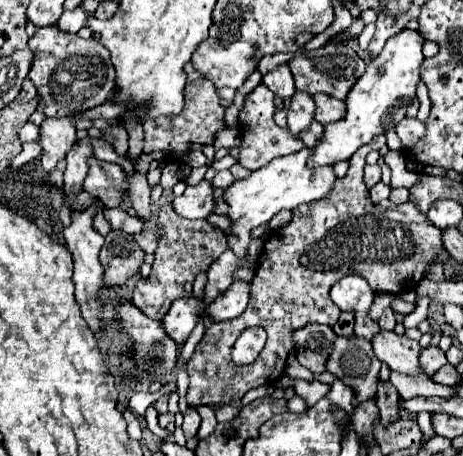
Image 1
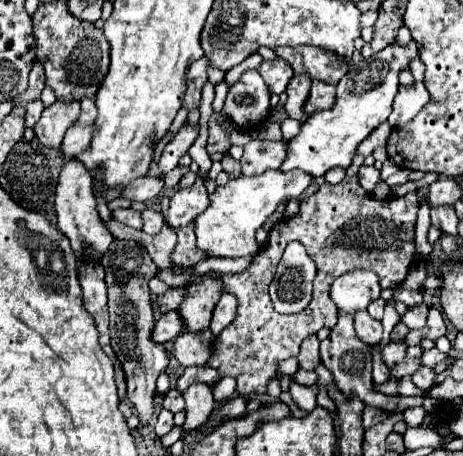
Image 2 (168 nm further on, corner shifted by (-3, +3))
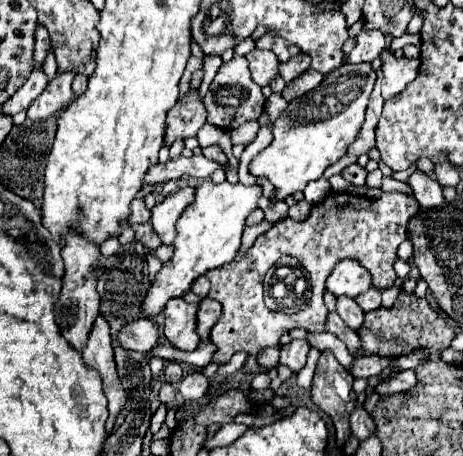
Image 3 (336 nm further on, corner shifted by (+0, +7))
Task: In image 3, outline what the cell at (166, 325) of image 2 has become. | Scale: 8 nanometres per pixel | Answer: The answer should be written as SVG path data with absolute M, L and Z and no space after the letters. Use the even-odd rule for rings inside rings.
M140 318L128 324L124 332L120 332L120 344L136 352L152 350L154 346L158 346L158 340L160 340L160 328L152 318Z

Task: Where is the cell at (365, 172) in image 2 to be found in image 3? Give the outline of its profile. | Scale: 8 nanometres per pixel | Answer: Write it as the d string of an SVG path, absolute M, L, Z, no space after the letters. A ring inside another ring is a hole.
M352 164L352 166L348 166L348 168L342 170L342 176L344 176L352 186L364 186L368 172L366 172L366 168L362 168L360 164Z

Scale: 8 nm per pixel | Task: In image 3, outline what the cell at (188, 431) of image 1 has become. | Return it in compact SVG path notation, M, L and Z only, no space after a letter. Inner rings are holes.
M192 372L192 374L184 376L184 380L180 382L180 388L178 390L180 390L180 396L184 400L192 402L192 400L200 400L204 396L206 388L208 388L206 376L202 376L200 372Z

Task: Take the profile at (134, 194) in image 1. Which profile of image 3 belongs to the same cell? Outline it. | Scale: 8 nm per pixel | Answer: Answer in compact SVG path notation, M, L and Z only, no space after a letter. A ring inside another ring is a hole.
M150 222L136 224L136 226L132 226L132 228L134 228L134 232L136 232L136 240L142 242L148 250L154 250L154 248L158 248L158 246L162 244L162 242L160 242L160 236L154 232L154 228L152 228Z

